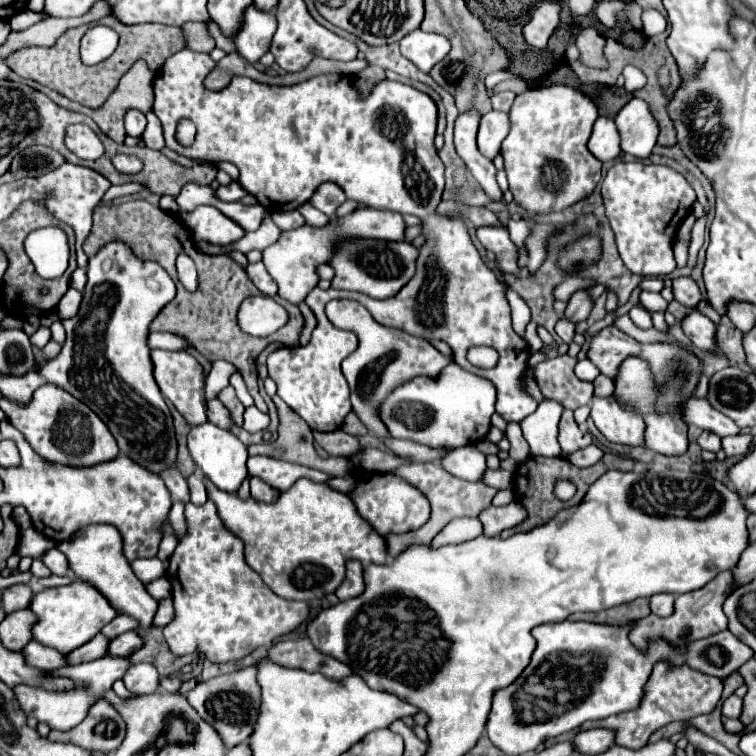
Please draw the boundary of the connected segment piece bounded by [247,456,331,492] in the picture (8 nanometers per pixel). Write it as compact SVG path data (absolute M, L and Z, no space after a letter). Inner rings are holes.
M251 456L247 460L247 468L249 468L249 476L259 476L261 480L265 480L265 484L269 484L271 488L279 492L289 490L293 482L303 476L320 483L326 483L331 478L325 472L283 462L283 460L275 460L269 456Z

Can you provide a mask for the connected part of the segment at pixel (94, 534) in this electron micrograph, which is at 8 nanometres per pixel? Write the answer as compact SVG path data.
M93 524L91 528L77 532L71 540L59 542L57 548L69 558L69 566L75 572L75 576L79 580L89 582L91 586L95 584L95 588L103 592L103 596L119 614L127 614L135 618L143 630L153 628L153 618L157 614L159 602L147 594L143 582L133 574L129 562L121 552L121 536L113 526Z

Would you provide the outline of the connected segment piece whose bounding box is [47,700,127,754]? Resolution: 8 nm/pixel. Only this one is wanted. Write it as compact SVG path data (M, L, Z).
M99 700L87 718L77 724L71 732L49 732L51 742L63 742L63 744L75 744L89 752L103 752L111 754L115 752L123 738L125 738L127 724L123 716L117 712L117 708L109 700Z

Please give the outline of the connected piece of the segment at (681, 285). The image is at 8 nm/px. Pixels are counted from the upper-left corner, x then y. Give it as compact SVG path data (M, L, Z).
M685 276L673 280L673 296L677 302L681 302L687 308L695 308L697 302L701 300L699 286L693 282L693 278L685 278Z

